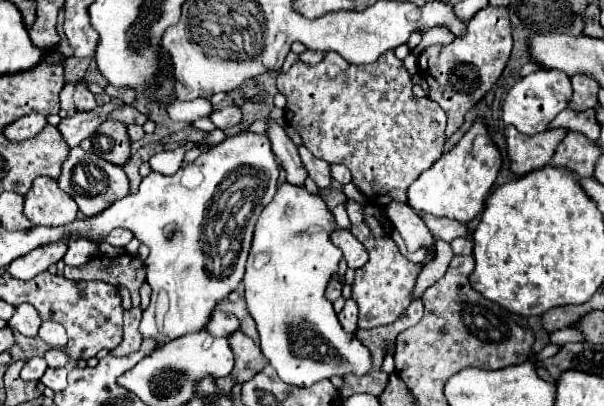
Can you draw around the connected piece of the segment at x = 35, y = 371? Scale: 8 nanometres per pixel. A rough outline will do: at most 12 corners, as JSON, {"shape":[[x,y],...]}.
{"shape":[[32,357],[22,369],[22,379],[40,379],[46,371],[42,357]]}

